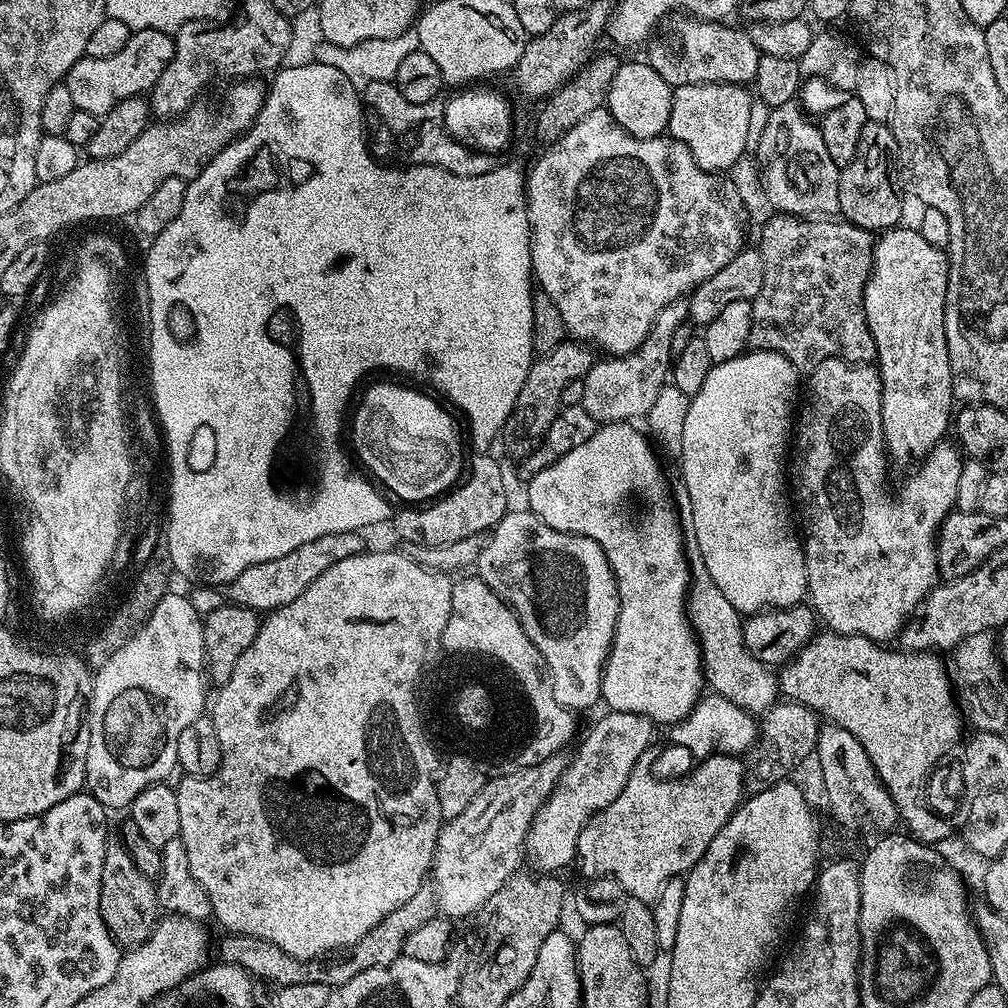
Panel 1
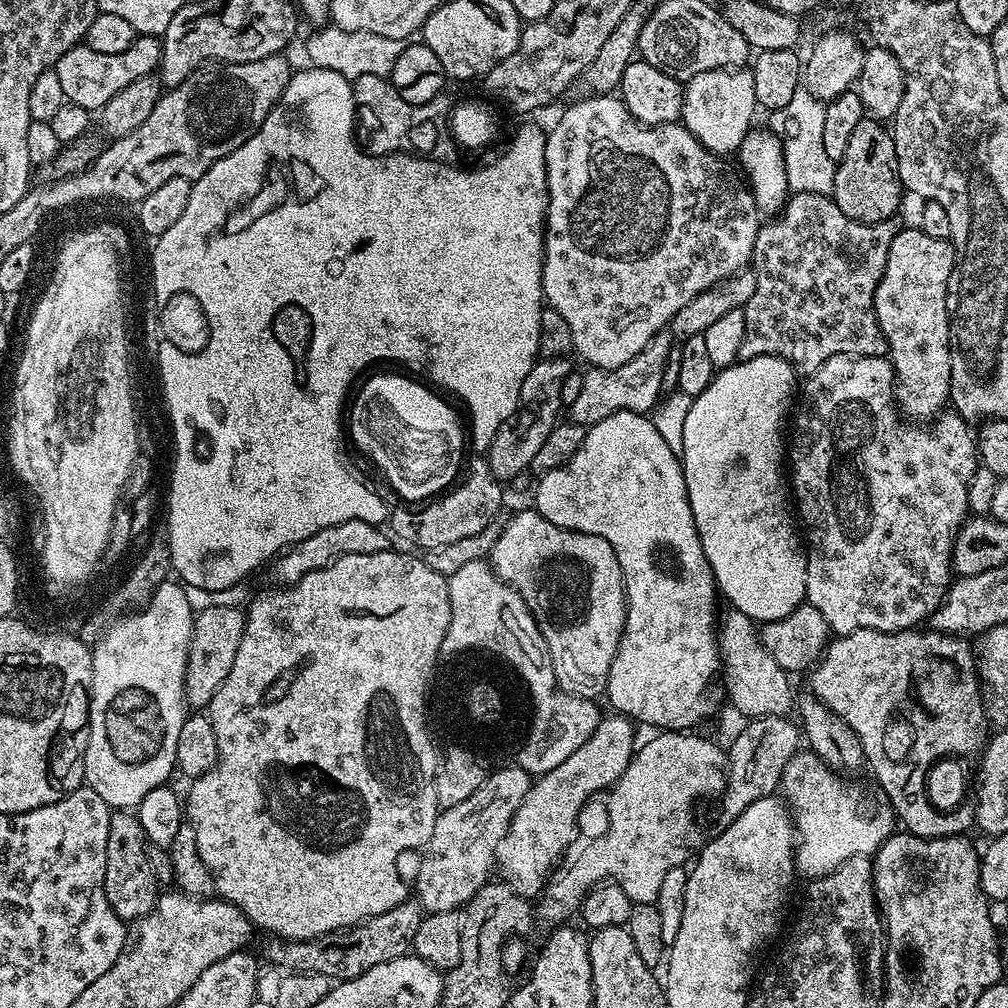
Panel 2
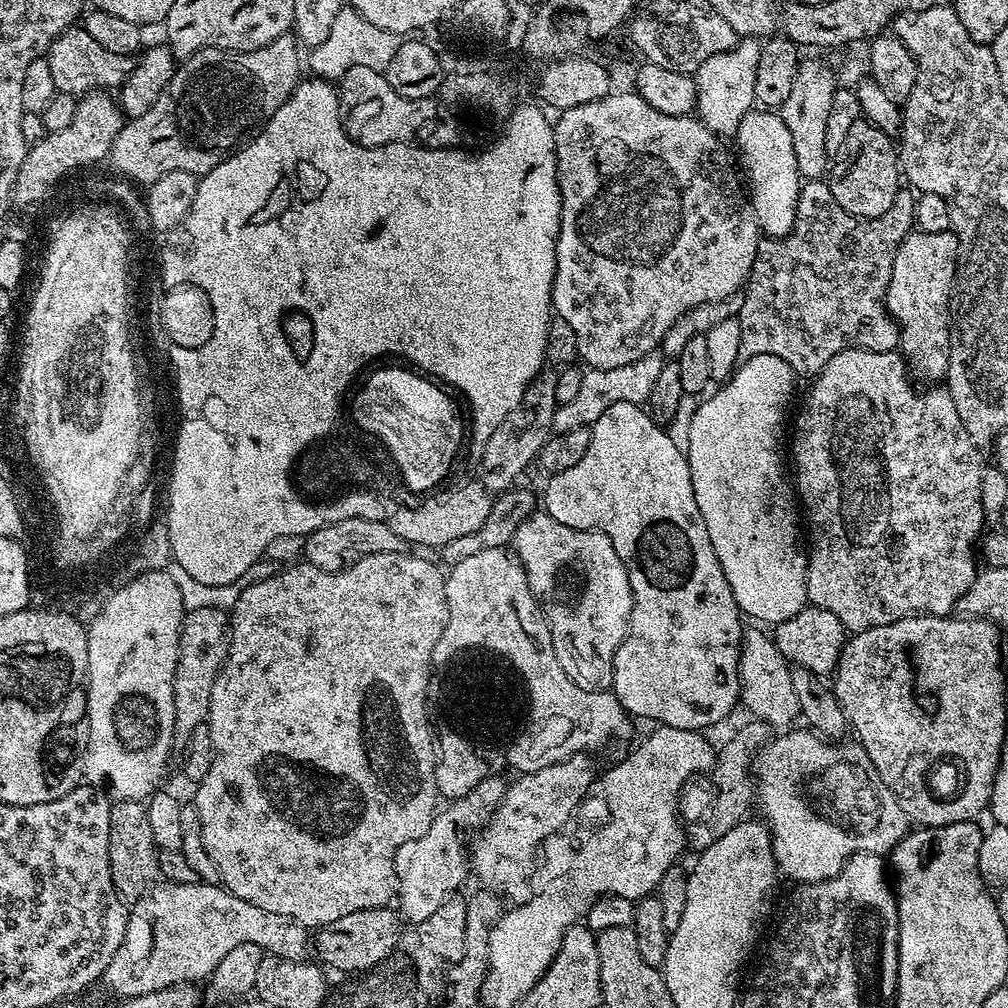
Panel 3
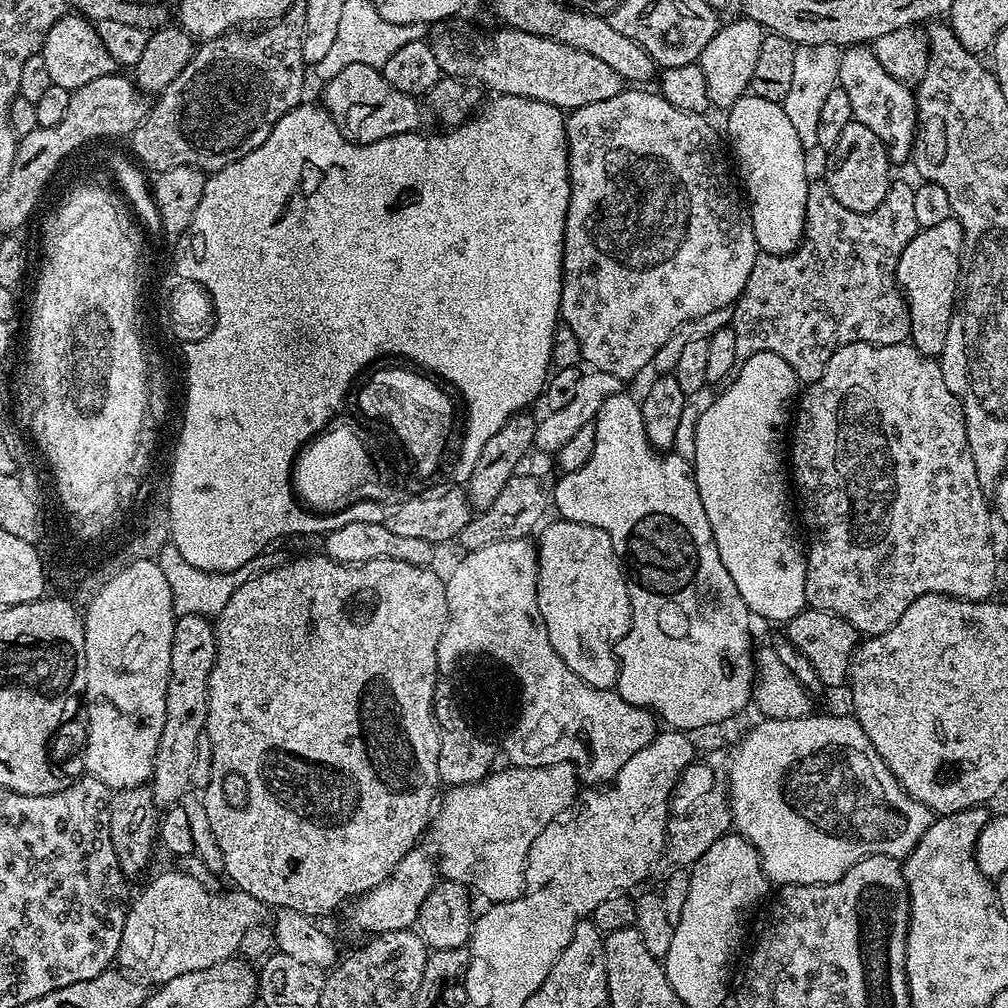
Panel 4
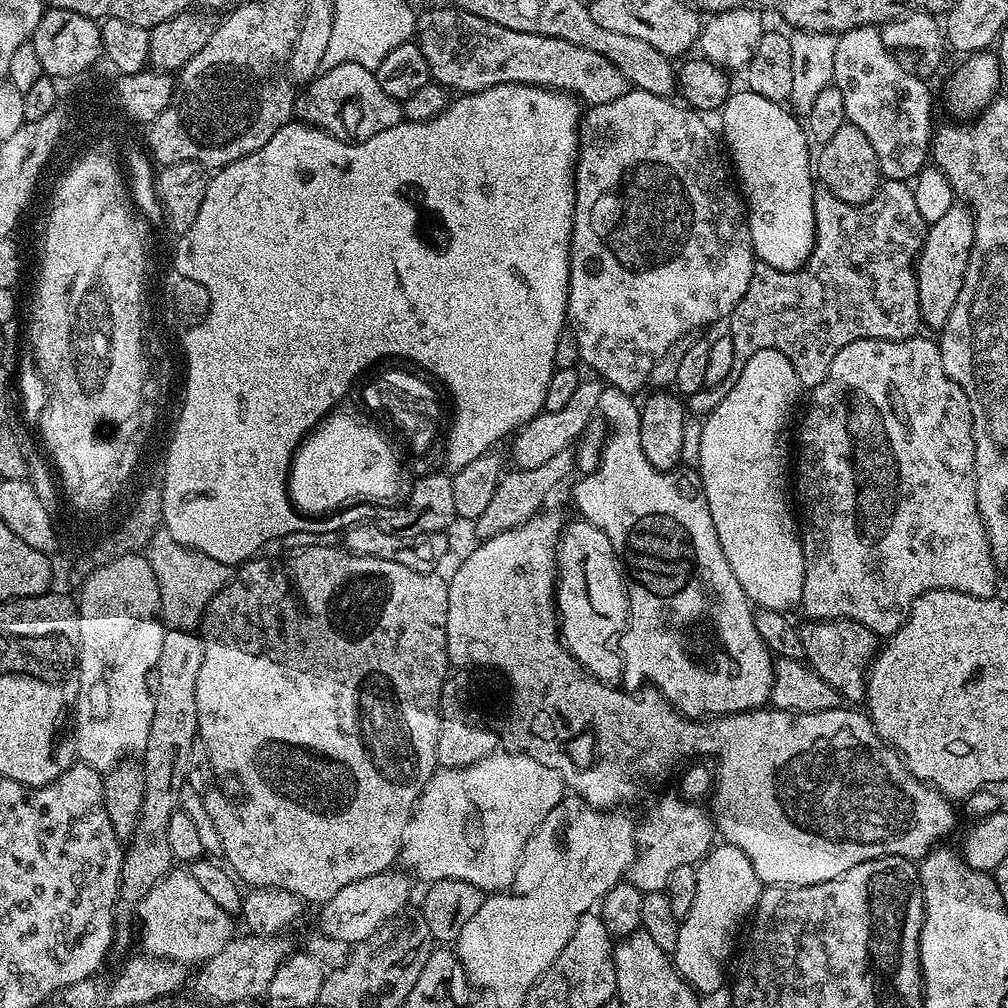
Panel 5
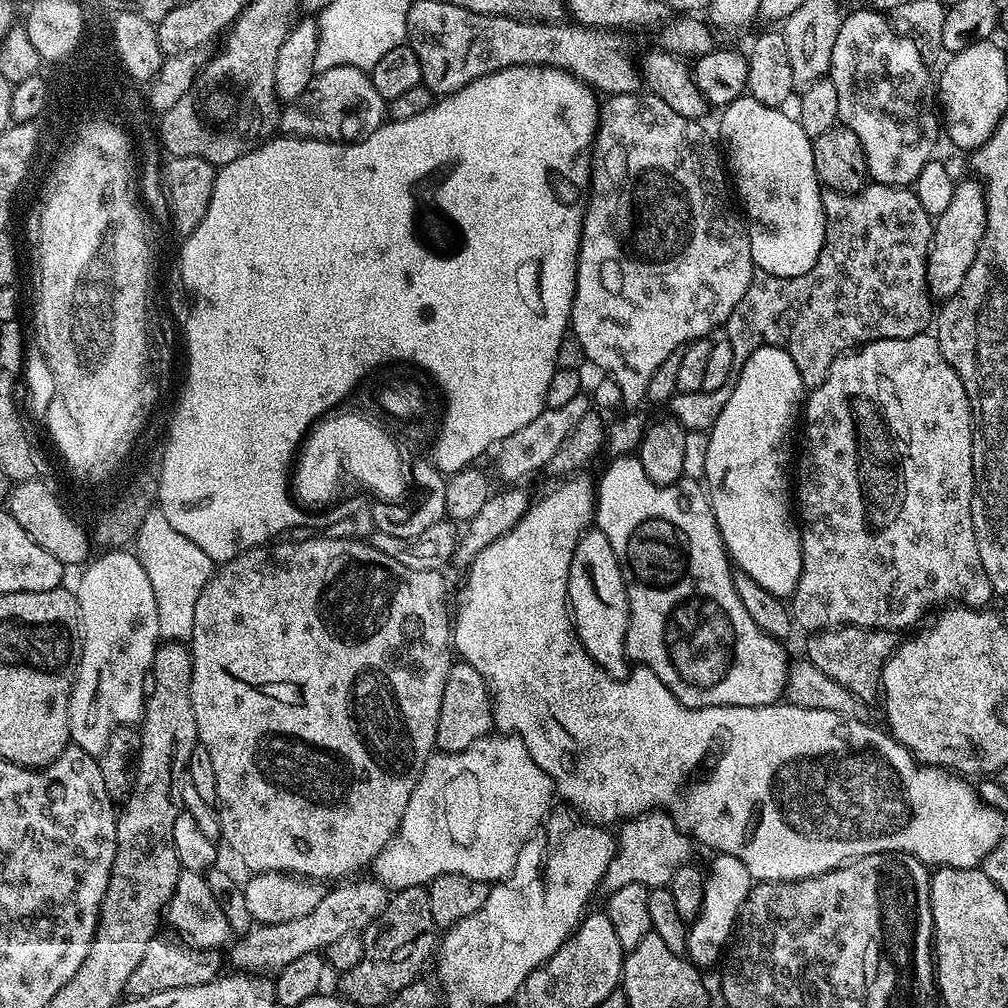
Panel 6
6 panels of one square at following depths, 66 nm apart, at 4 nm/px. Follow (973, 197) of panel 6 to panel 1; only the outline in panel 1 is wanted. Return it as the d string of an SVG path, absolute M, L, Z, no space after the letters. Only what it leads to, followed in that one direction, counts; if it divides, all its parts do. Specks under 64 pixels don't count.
M897 226L879 233L872 250L872 275L869 276L864 287L864 309L866 310L866 322L870 326L870 334L874 338L876 347L875 367L880 370L882 382L882 430L884 431L884 447L891 459L900 464L919 462L949 435L950 425L954 420L954 393L952 391L952 367L950 366L950 354L946 346L946 330L944 329L944 307L946 306L946 294L948 293L948 253L938 246L930 246L926 238L915 227L904 228Z

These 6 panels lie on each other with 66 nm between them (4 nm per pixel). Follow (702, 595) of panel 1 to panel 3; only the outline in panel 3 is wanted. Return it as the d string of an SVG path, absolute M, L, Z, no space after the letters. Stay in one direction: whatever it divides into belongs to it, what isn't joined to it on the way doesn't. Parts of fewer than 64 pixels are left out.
M745 627L740 642L740 698L739 703L748 707L748 716L776 730L789 727L792 719L800 716L798 698L790 686L790 665L776 648L775 639L759 627Z

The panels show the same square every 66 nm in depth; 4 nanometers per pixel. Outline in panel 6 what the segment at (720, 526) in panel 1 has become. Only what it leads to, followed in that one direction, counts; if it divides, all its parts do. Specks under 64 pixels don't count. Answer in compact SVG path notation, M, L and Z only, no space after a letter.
M762 346L746 358L718 422L708 432L703 483L731 563L754 578L762 590L781 598L791 597L802 574L790 469L794 464L792 423L801 415L805 396L794 358L781 348Z

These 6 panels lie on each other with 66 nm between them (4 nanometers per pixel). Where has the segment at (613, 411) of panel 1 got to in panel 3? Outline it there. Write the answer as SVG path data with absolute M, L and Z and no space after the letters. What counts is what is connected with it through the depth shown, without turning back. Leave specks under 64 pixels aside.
M659 351L647 352L642 359L630 366L617 368L588 368L582 378L582 386L577 396L571 402L559 405L554 414L553 429L556 432L565 432L575 428L588 428L598 418L602 418L602 410L610 410L614 402L630 402L643 405L650 398L654 382L658 379L665 364L665 357Z

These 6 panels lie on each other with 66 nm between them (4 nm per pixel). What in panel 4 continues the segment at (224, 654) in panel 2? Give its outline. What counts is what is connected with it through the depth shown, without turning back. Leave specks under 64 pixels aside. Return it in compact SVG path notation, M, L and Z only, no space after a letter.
M177 616L172 645L170 672L166 686L166 720L152 763L152 799L160 806L172 806L189 791L196 740L205 735L208 722L208 676L216 664L216 629L206 616Z

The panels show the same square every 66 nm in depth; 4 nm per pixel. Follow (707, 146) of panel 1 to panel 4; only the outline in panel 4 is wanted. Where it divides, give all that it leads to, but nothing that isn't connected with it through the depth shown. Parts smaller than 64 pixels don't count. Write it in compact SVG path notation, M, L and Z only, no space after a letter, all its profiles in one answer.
M747 18L732 20L728 25L717 27L714 38L702 50L698 61L702 74L706 74L708 99L721 110L732 107L733 102L749 91L754 78L754 65L758 63L758 50L762 50L766 30L758 22Z

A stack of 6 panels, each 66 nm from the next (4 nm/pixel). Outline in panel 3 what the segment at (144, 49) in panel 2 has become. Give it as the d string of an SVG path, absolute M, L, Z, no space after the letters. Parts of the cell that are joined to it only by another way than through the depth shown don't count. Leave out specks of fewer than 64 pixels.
M73 26L58 37L46 53L50 74L54 77L57 92L65 92L80 98L97 90L116 90L132 73L133 57L122 54L110 54L102 50L94 38L82 26Z

